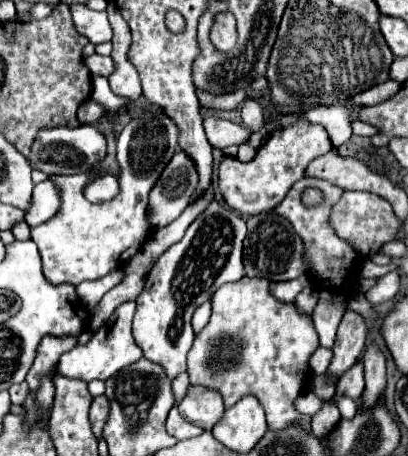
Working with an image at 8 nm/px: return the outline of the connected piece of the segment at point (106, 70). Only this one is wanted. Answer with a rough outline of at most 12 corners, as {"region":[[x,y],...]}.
{"region":[[91,55],[83,59],[93,75],[109,77],[115,71],[111,57]]}

